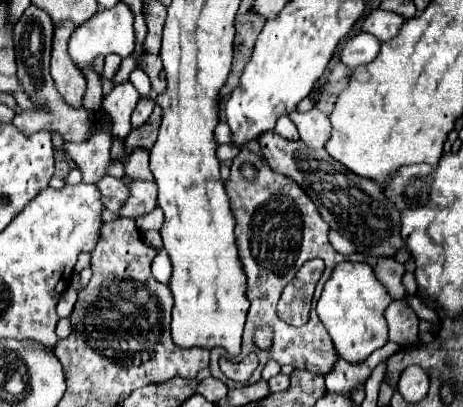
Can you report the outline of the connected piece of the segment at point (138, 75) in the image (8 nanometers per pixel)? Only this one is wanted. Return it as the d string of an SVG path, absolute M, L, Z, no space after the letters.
M136 68L129 76L129 81L136 87L141 97L148 96L151 91L149 77L144 71Z

